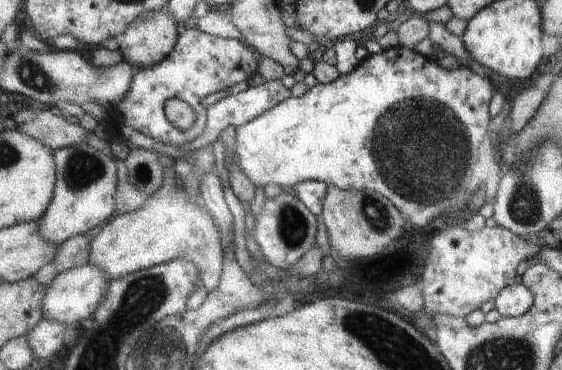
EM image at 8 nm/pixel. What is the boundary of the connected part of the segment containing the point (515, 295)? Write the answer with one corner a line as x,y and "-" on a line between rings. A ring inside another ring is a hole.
512,283
494,297
493,308
500,317
517,317
532,306
533,298
532,292
524,285

